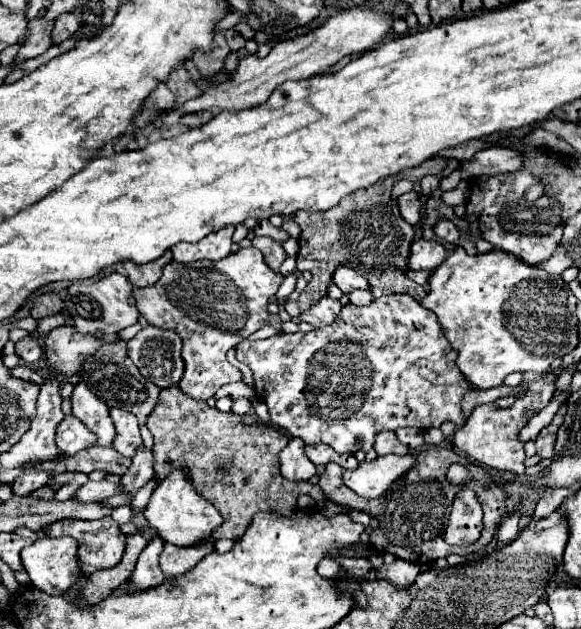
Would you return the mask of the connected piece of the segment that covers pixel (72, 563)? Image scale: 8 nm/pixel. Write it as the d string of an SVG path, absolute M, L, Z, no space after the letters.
M60 536L60 538L40 538L34 544L26 546L22 550L22 564L32 580L32 584L38 590L44 590L50 596L58 596L64 594L66 590L70 590L74 586L74 582L78 580L78 574L82 574L80 566L78 566L78 542L74 542L74 538L70 536Z

